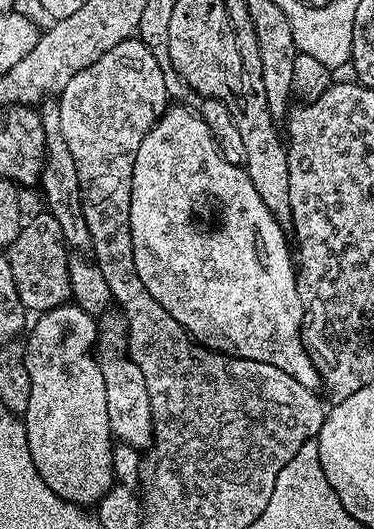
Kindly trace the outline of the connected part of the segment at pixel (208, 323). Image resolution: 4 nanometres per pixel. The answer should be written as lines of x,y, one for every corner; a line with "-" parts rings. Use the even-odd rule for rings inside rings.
185,106
167,107
164,115
144,134
140,146
136,150
134,159
134,169
132,170
132,190
130,191
130,233
132,234
132,258
136,266
136,274
144,286
144,290
180,326
190,337
205,348
210,348
214,352
224,352
227,356
239,356
252,362
268,362
276,366
276,370
284,370
300,386
304,386
310,392
318,392
322,388
322,379
312,358
306,352
302,344
302,299
298,293
298,277
296,275
296,264
292,259
292,248
288,243
288,236
284,233
283,225
278,223
278,219
264,206
260,194
256,194
256,186
252,186
252,178
248,178
245,167
242,164
228,162
228,158
222,156
222,151
218,148
218,143
214,140
214,135
208,130
208,126
198,116
197,111

